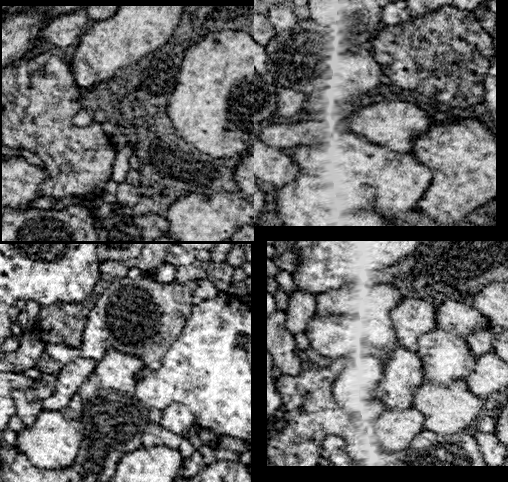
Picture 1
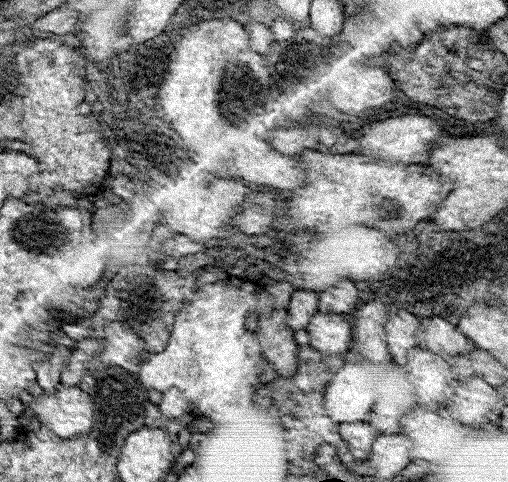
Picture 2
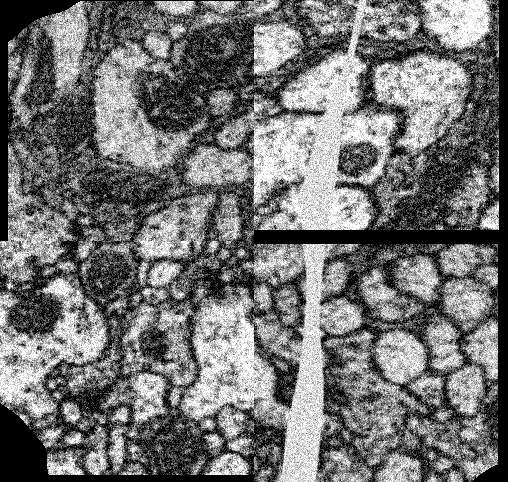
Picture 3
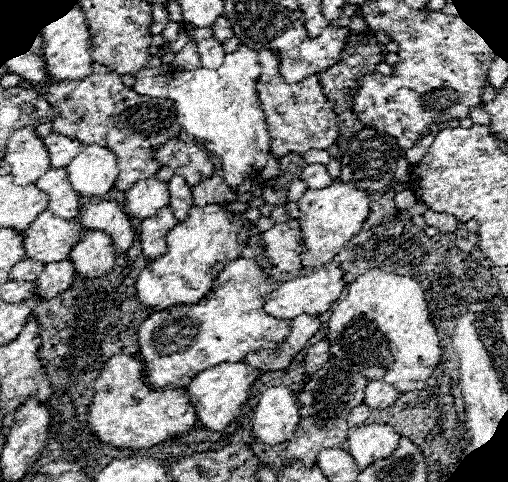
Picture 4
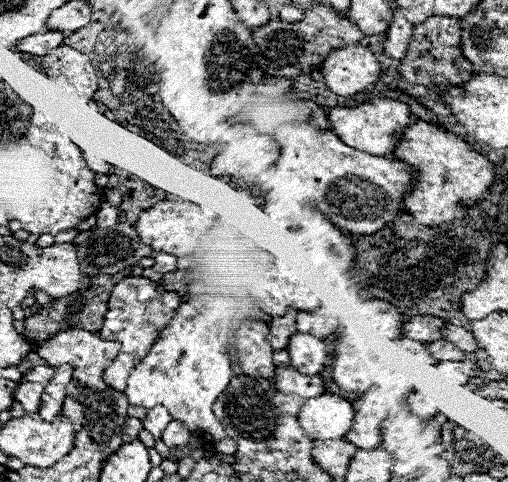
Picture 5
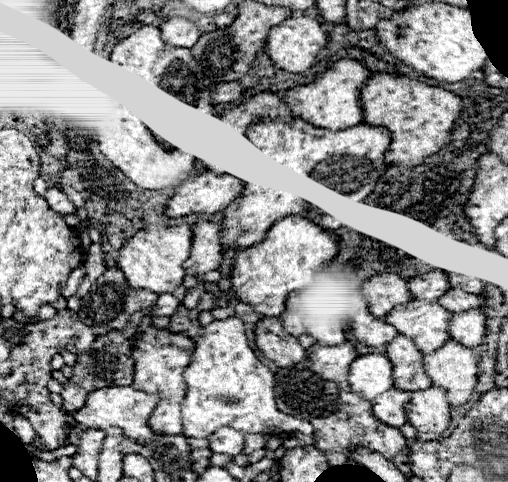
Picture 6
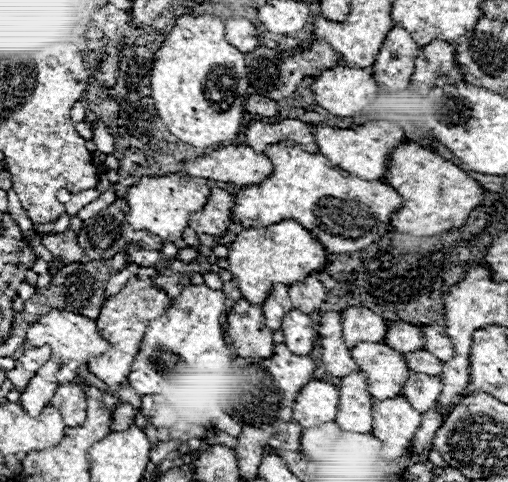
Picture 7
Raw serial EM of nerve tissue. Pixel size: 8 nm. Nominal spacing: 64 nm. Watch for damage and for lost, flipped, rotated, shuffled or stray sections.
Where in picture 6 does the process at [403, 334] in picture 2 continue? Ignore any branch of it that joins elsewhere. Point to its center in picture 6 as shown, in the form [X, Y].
[386, 292]

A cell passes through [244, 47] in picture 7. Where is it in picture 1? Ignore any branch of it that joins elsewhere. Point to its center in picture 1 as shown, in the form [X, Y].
[259, 27]

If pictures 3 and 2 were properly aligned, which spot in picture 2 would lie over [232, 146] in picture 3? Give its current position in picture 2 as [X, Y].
[279, 151]

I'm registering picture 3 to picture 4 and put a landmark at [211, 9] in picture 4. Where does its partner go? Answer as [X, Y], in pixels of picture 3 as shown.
[213, 467]

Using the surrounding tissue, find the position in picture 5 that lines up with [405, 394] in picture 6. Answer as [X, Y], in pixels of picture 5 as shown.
[347, 448]

